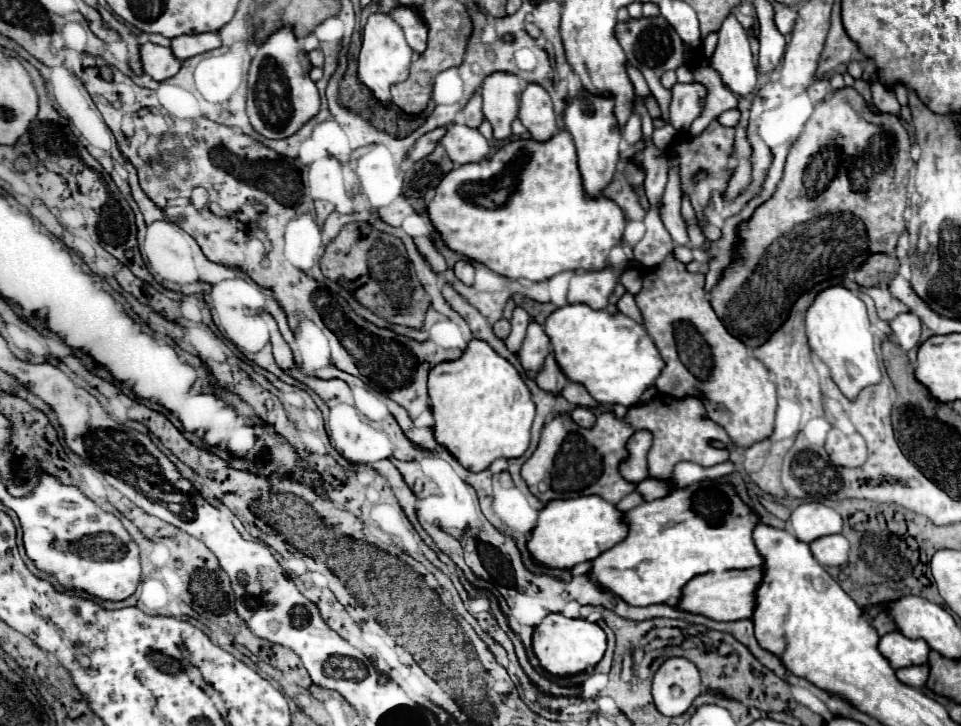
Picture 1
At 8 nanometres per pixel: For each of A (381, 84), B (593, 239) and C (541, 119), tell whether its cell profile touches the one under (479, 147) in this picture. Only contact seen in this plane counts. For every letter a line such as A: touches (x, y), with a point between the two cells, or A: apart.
A: apart
B: touches (477, 161)
C: apart

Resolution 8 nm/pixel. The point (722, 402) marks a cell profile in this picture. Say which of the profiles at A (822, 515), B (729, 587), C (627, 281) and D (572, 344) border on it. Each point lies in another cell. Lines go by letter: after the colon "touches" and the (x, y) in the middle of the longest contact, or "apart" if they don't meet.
A: apart
B: apart
C: touches (641, 283)
D: touches (657, 350)

